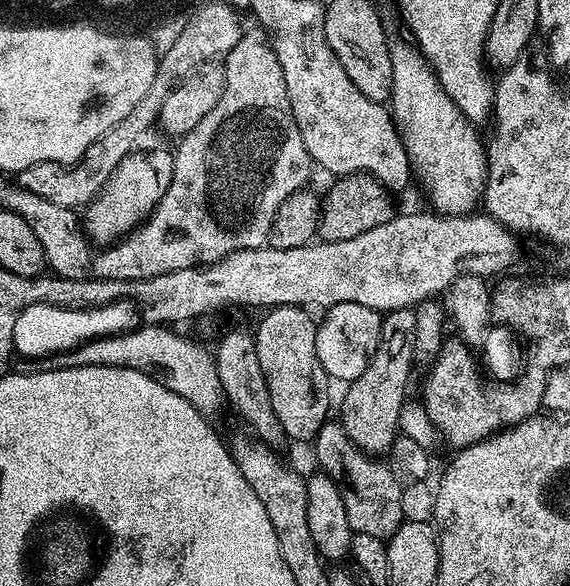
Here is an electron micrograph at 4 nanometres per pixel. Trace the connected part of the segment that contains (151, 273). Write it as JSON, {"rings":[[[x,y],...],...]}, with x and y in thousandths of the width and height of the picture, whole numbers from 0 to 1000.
{"rings":[[[446,44],[446,49],[426,53],[421,72],[407,78],[407,85],[393,97],[393,114],[396,118],[396,138],[393,140],[393,160],[386,160],[386,174],[337,215],[337,222],[318,234],[312,254],[304,254],[305,288],[295,324],[288,338],[270,353],[263,365],[263,374],[244,382],[233,396],[219,406],[181,422],[163,432],[154,459],[156,469],[168,478],[258,478],[274,474],[281,468],[302,468],[309,461],[330,461],[346,457],[349,451],[370,451],[414,427],[435,427],[437,423],[461,422],[472,411],[474,387],[481,377],[484,358],[511,334],[512,329],[539,319],[537,305],[544,300],[547,275],[533,242],[526,235],[526,222],[519,215],[519,201],[512,201],[512,188],[505,174],[505,160],[498,147],[498,119],[491,119],[491,106],[484,99],[481,82],[474,75],[472,60],[458,46]]]}

